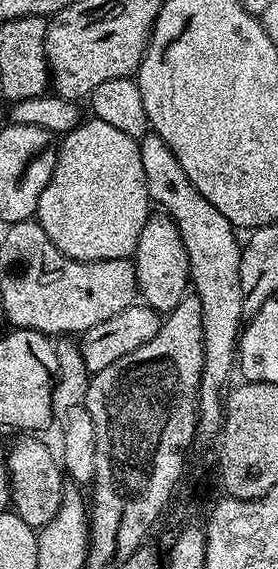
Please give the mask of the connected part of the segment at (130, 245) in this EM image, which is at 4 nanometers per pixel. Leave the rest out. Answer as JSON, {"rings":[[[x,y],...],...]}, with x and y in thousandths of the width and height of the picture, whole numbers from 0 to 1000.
{"rings":[[[338,204],[223,236],[198,299],[147,336],[133,387],[227,450],[266,459],[468,453],[547,367],[489,243]]]}

